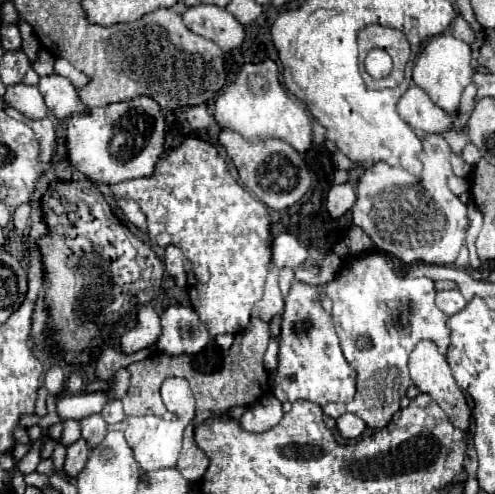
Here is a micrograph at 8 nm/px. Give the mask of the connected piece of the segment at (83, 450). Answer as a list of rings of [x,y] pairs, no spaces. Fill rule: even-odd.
[[[79,438],[77,442],[73,442],[67,448],[67,460],[65,460],[67,474],[77,476],[83,470],[87,458],[89,458],[89,446],[87,446],[87,442],[83,442],[83,438]]]

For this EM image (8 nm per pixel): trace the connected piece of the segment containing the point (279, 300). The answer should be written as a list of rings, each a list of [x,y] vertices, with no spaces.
[[[271,264],[269,274],[267,274],[267,282],[265,282],[265,294],[253,306],[251,318],[271,322],[271,318],[283,310],[283,296],[281,296],[279,286],[277,286],[277,276],[279,276],[279,268],[275,264]]]

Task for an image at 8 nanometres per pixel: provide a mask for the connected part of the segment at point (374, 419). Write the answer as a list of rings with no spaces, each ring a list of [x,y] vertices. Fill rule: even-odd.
[[[367,252],[355,258],[349,258],[343,262],[341,272],[335,276],[335,280],[331,280],[329,284],[325,284],[325,294],[333,300],[333,322],[335,322],[335,330],[339,334],[341,340],[341,348],[343,354],[347,358],[347,362],[357,370],[357,394],[353,398],[353,402],[349,404],[327,404],[325,416],[329,418],[339,418],[345,412],[353,412],[357,416],[361,416],[365,420],[365,424],[369,428],[383,428],[391,422],[393,414],[399,412],[399,400],[406,395],[407,388],[414,385],[411,380],[411,370],[409,370],[409,362],[411,362],[411,350],[415,348],[415,344],[419,340],[433,340],[439,348],[441,354],[447,352],[449,344],[451,344],[451,330],[447,326],[449,316],[443,314],[437,306],[435,306],[435,284],[429,278],[407,278],[401,276],[397,272],[393,272],[393,268],[387,264],[387,258],[381,252]],[[361,336],[371,338],[371,348],[357,348],[357,340]]]

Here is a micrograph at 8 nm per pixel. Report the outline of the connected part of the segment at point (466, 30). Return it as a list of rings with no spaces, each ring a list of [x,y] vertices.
[[[457,16],[455,18],[455,22],[453,22],[453,36],[455,38],[459,38],[459,40],[463,40],[463,42],[473,42],[475,40],[475,34],[473,34],[473,30],[471,30],[471,26],[469,26],[469,22],[465,22],[465,18],[463,16]]]

